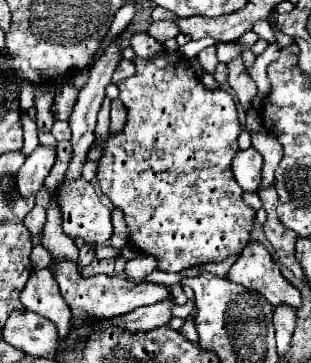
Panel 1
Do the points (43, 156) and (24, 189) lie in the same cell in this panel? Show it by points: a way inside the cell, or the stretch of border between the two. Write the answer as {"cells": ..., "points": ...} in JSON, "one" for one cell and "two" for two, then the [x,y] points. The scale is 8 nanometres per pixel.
{"cells":"one","points":[[31,166]]}

